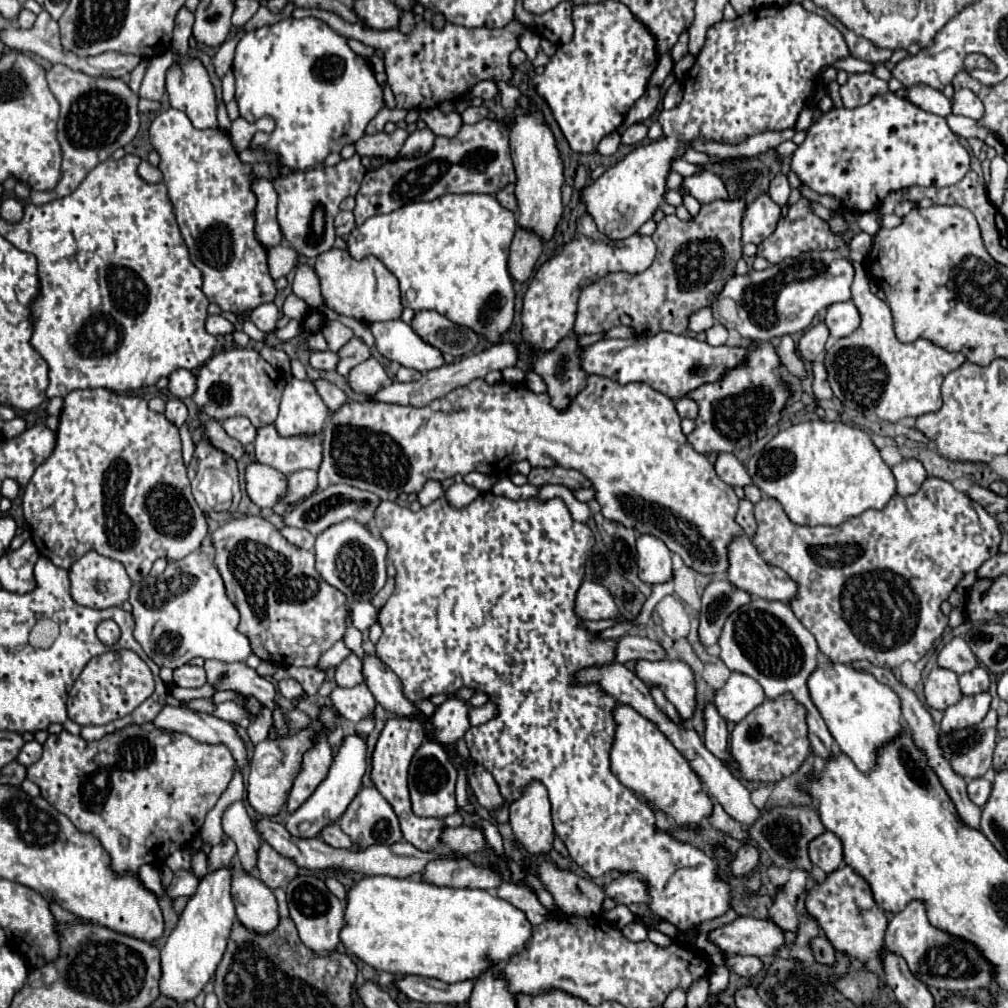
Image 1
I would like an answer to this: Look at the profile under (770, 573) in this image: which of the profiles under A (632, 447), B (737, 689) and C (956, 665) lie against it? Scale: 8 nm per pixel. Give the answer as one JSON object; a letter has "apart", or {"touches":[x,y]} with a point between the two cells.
{"A":{"touches":[727,551]},"B":"apart","C":"apart"}

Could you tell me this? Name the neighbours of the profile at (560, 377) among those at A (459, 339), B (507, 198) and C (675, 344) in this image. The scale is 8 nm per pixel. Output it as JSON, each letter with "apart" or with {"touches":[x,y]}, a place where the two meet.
{"A":"apart","B":"apart","C":{"touches":[579,363]}}

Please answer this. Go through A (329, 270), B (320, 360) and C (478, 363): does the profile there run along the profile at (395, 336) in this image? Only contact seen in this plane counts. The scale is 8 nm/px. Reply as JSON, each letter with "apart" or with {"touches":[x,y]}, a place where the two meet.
{"A":{"touches":[385,320]},"B":"apart","C":{"touches":[433,368]}}

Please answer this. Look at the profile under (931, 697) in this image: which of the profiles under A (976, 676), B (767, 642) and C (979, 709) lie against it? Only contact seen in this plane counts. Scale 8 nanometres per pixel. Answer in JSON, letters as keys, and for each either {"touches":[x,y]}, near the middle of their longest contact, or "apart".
{"A":{"touches":[959,686]},"B":"apart","C":{"touches":[953,704]}}

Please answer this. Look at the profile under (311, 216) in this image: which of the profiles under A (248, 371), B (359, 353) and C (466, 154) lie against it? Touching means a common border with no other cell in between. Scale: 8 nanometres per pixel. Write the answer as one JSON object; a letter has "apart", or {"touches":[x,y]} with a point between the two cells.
{"A":"apart","B":"apart","C":{"touches":[361,182]}}

